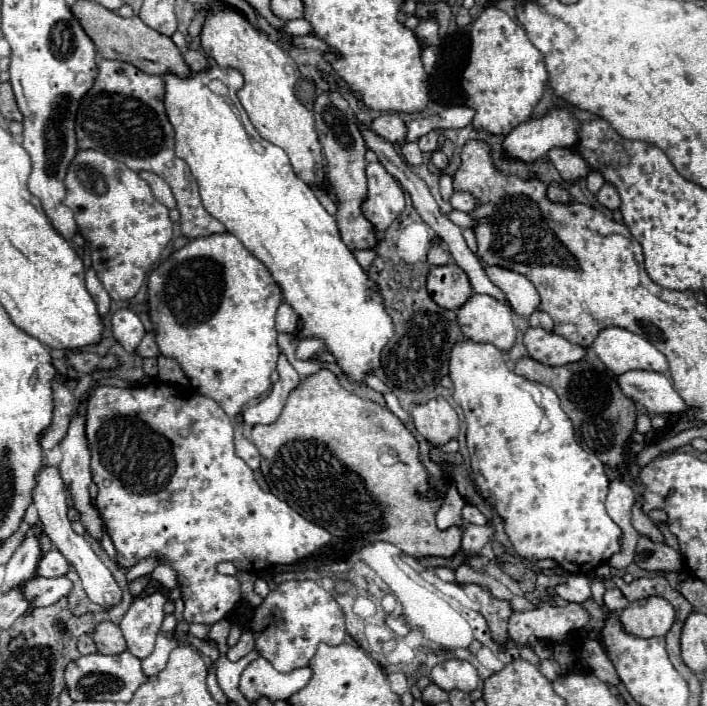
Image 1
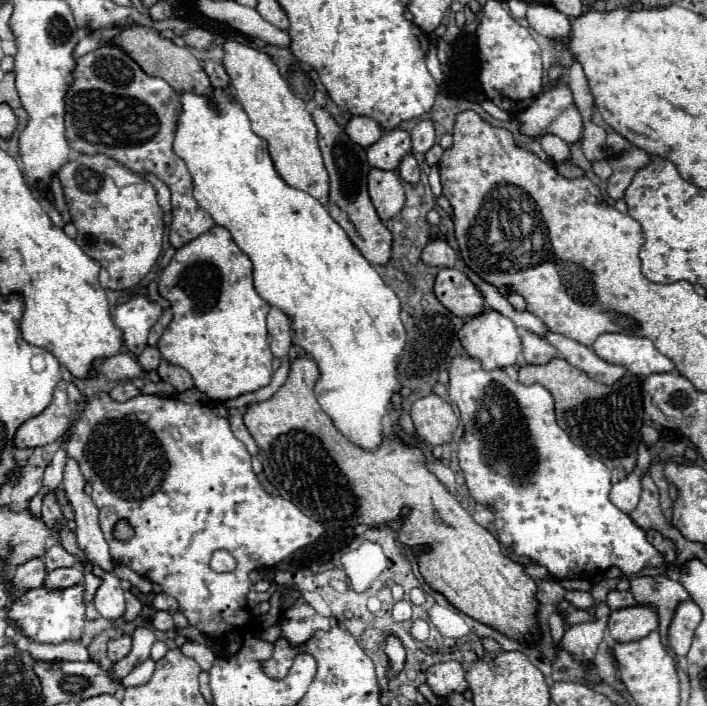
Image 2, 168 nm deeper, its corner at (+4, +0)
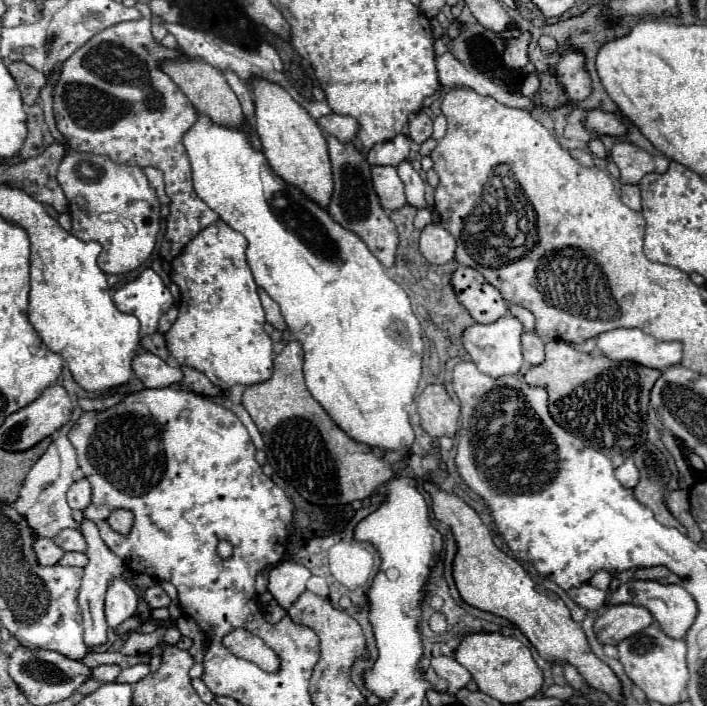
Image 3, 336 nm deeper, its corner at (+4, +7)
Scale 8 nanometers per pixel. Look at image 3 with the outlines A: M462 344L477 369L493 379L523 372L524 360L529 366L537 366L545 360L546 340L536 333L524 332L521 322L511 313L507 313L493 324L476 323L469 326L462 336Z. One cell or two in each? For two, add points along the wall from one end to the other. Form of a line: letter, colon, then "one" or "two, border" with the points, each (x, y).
A: two, border (524, 332), (520, 336), (521, 353), (524, 359)

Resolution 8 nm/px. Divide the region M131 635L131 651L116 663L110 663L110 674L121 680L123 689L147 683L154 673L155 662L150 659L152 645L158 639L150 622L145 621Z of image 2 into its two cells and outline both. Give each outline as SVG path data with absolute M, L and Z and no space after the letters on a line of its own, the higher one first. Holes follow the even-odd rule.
M145 621L133 631L131 635L132 646L131 651L123 659L116 663L110 663L110 674L115 679L123 679L129 675L130 671L133 670L137 665L146 661L150 658L150 652L152 645L158 639L157 633L153 630L150 622Z
M147 658L146 661L137 665L133 670L130 671L129 675L121 679L123 689L126 687L136 687L147 683L149 678L154 673L155 662L153 659Z

